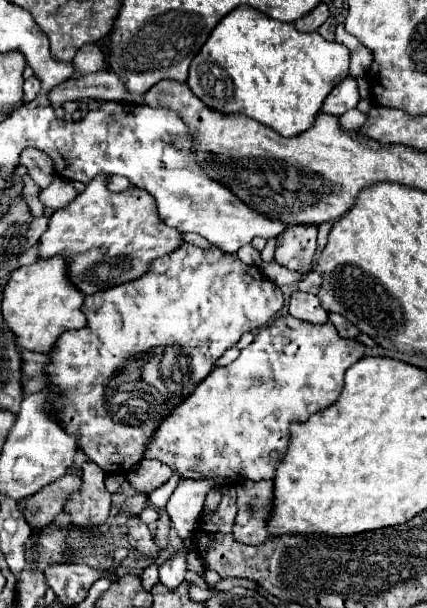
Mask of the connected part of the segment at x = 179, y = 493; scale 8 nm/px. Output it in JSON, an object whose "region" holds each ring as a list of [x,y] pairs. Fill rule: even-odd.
{"region":[[[180,479],[176,493],[170,497],[166,505],[166,511],[172,517],[172,523],[180,527],[182,541],[186,541],[194,531],[208,491],[214,491],[220,487],[222,485],[214,479]]]}

